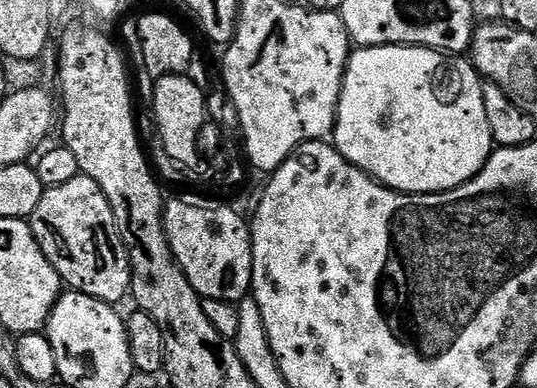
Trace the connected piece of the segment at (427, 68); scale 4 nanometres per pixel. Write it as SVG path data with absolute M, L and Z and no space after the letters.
M362 46L353 49L351 56L348 57L348 67L344 73L344 83L336 113L334 145L347 162L354 164L359 170L392 190L401 190L404 194L441 194L458 188L469 182L483 168L494 149L490 124L486 120L484 82L481 75L467 57L453 56L439 50L428 50L424 46Z

